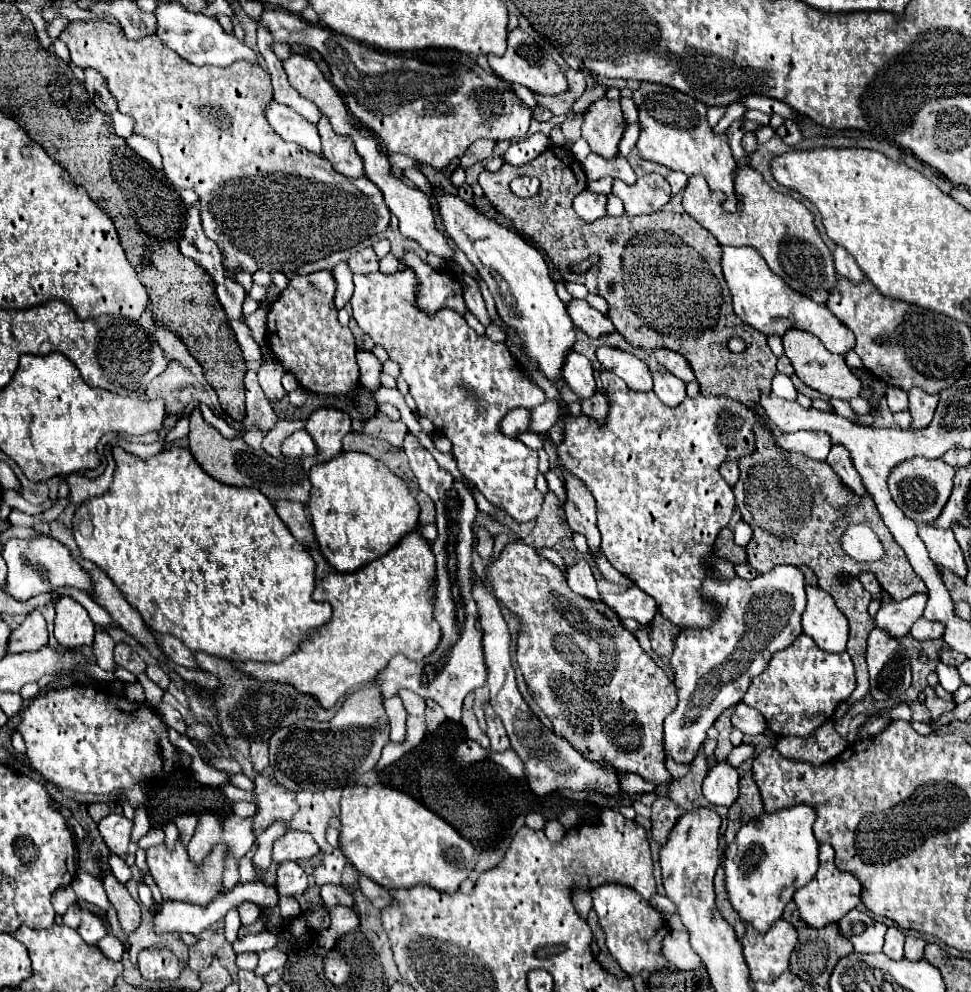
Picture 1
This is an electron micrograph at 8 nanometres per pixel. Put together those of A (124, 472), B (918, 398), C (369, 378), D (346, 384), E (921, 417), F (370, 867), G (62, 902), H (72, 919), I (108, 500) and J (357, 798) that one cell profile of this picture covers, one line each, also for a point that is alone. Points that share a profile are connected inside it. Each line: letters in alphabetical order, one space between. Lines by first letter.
A I
B E
C
D
F J
G
H

